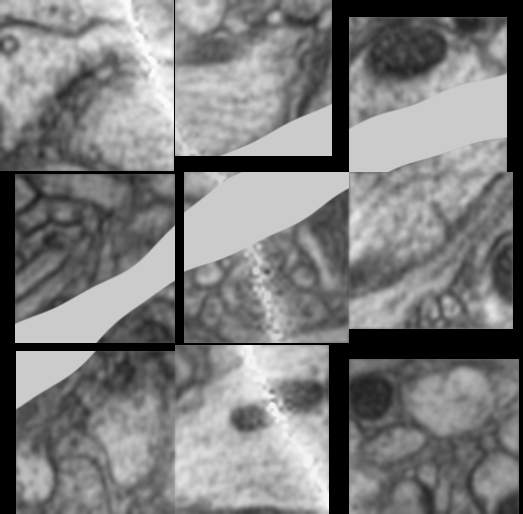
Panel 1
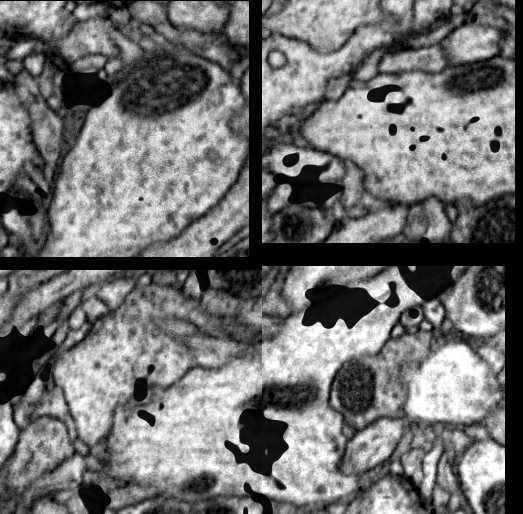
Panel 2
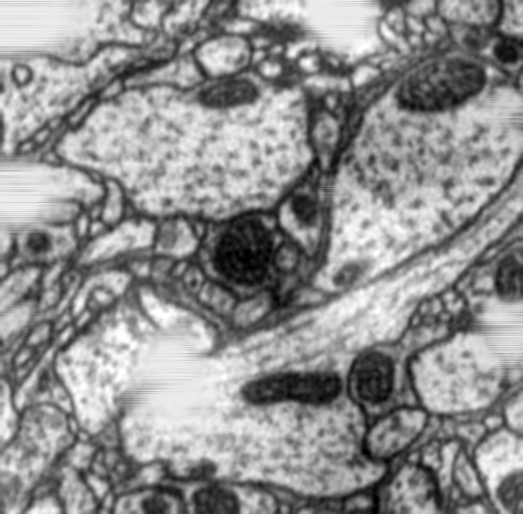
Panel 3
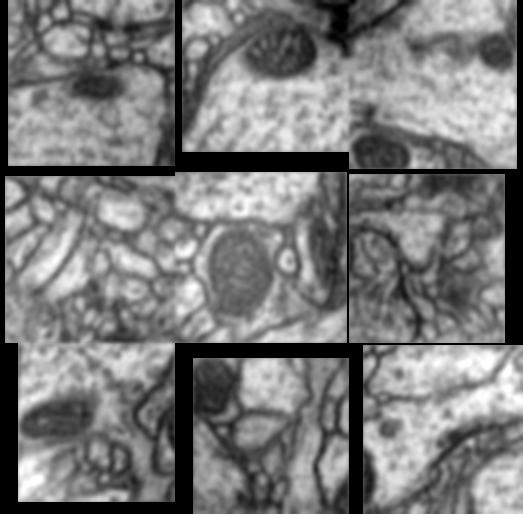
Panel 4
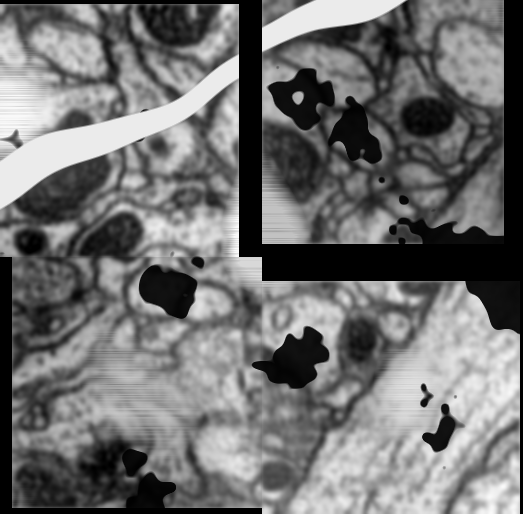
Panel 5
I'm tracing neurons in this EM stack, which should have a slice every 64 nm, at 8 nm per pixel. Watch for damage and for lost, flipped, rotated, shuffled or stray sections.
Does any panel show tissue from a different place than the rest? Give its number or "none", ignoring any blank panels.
5

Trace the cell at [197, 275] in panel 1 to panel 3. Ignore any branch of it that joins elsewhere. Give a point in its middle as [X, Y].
[185, 245]

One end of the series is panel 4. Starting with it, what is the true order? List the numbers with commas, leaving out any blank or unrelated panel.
4, 1, 3, 2

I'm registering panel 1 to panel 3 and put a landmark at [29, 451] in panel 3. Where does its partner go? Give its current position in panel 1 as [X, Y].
[65, 506]

